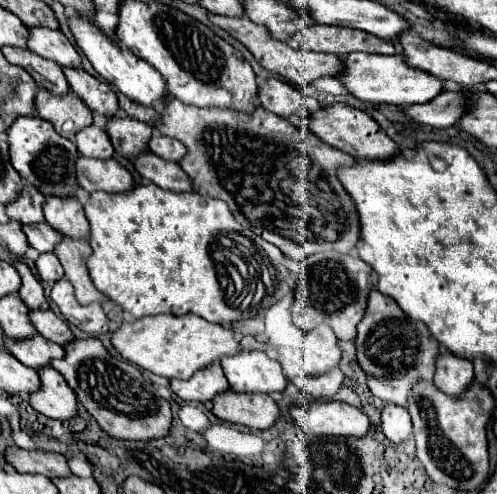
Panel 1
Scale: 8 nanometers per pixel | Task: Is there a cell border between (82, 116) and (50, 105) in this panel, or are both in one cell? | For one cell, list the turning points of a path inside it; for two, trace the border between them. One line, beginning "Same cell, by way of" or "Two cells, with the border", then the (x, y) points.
Same cell, by way of (67, 104)

